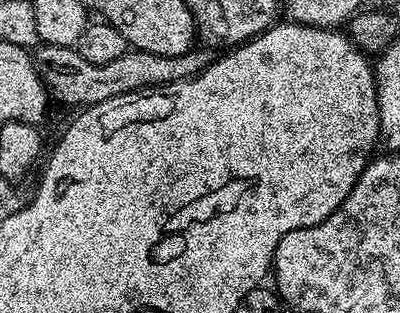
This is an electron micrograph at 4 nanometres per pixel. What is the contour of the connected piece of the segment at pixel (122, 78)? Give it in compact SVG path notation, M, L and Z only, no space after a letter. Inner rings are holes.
M42 43L32 53L32 58L40 80L45 84L48 95L52 99L54 96L55 99L62 100L65 104L88 106L107 102L111 98L128 92L138 92L140 88L156 88L163 84L174 84L177 80L189 80L213 63L214 53L211 54L208 51L212 52L208 47L197 46L183 54L164 56L163 54L126 50L122 56L115 58L115 62L96 64L87 62L87 58L78 54L76 47L64 48Z

